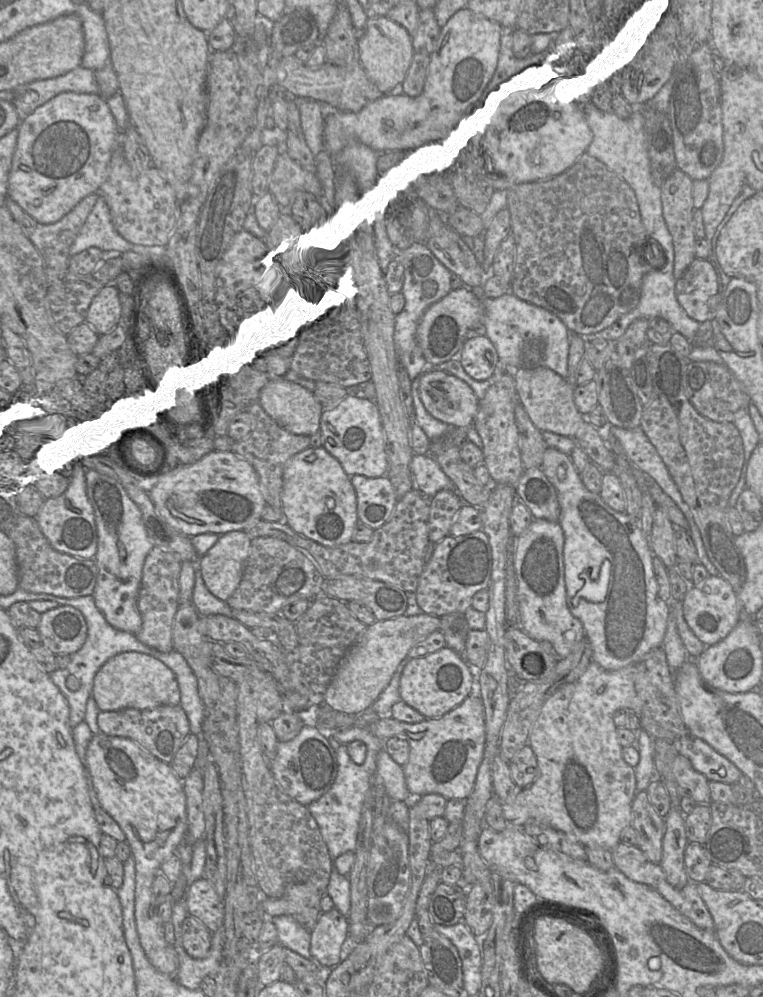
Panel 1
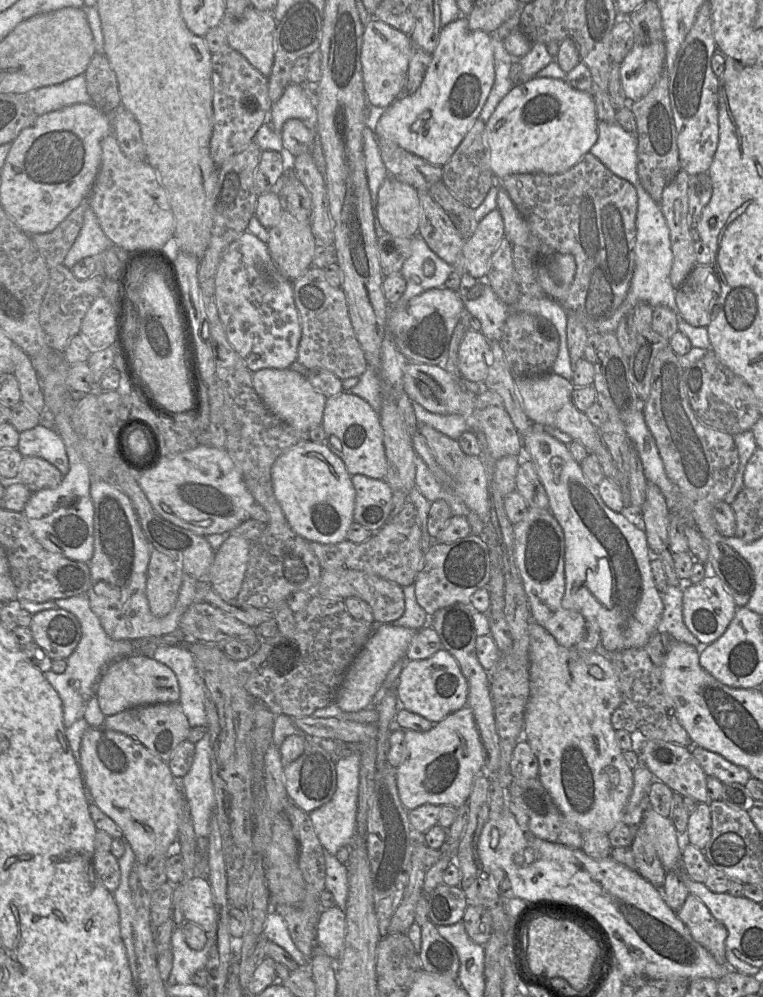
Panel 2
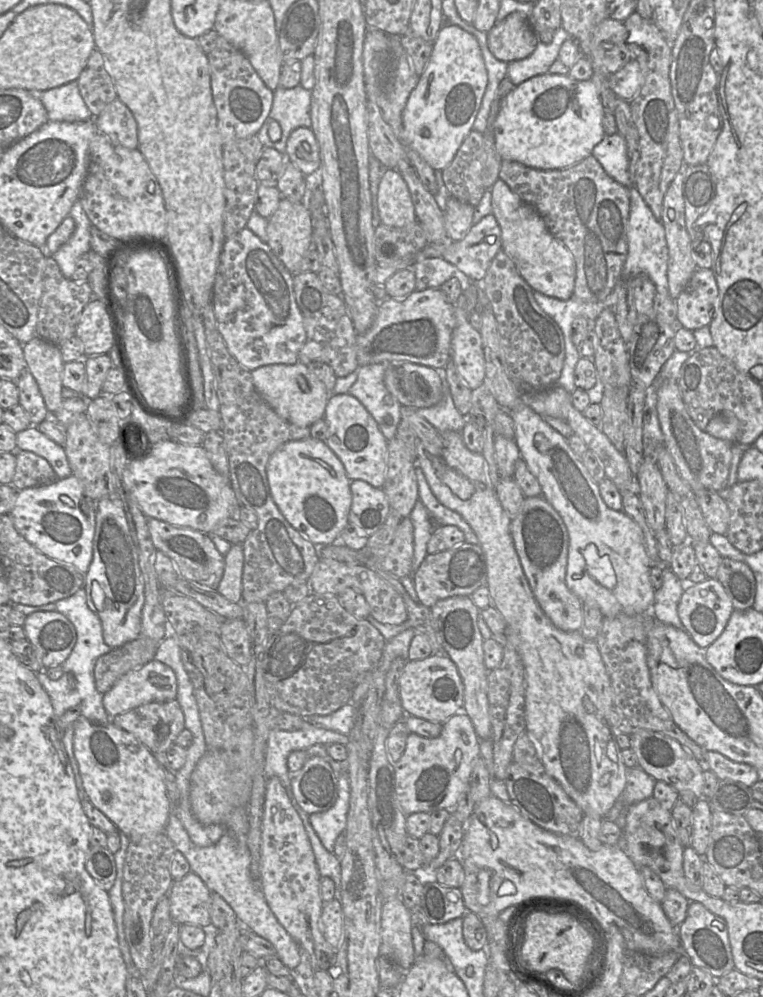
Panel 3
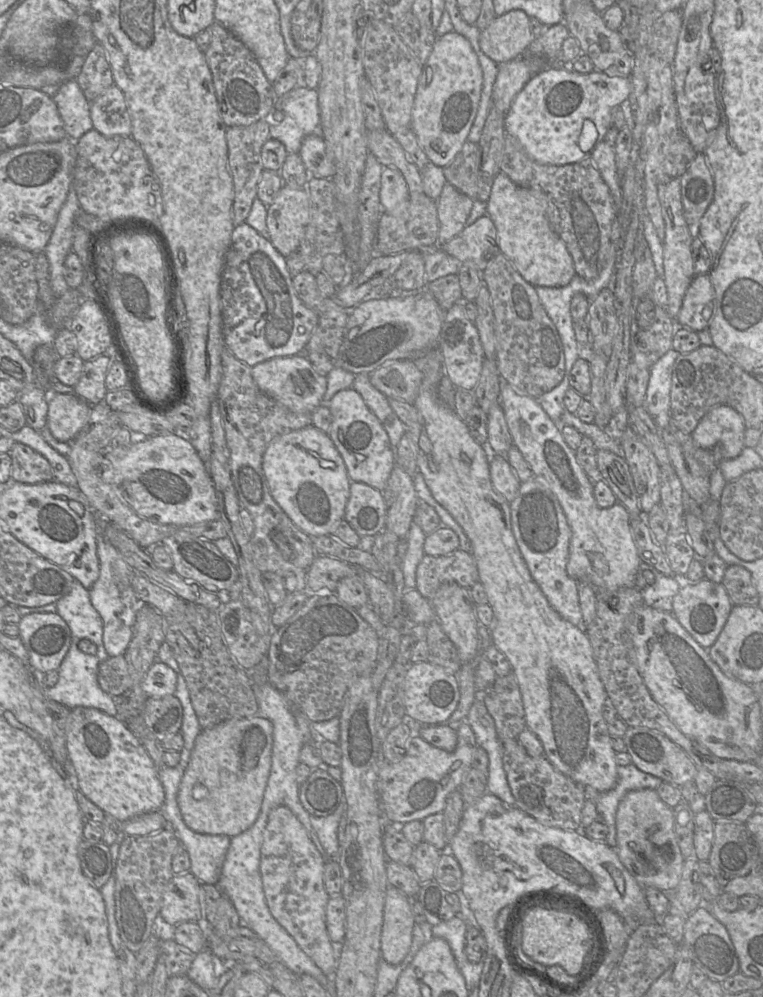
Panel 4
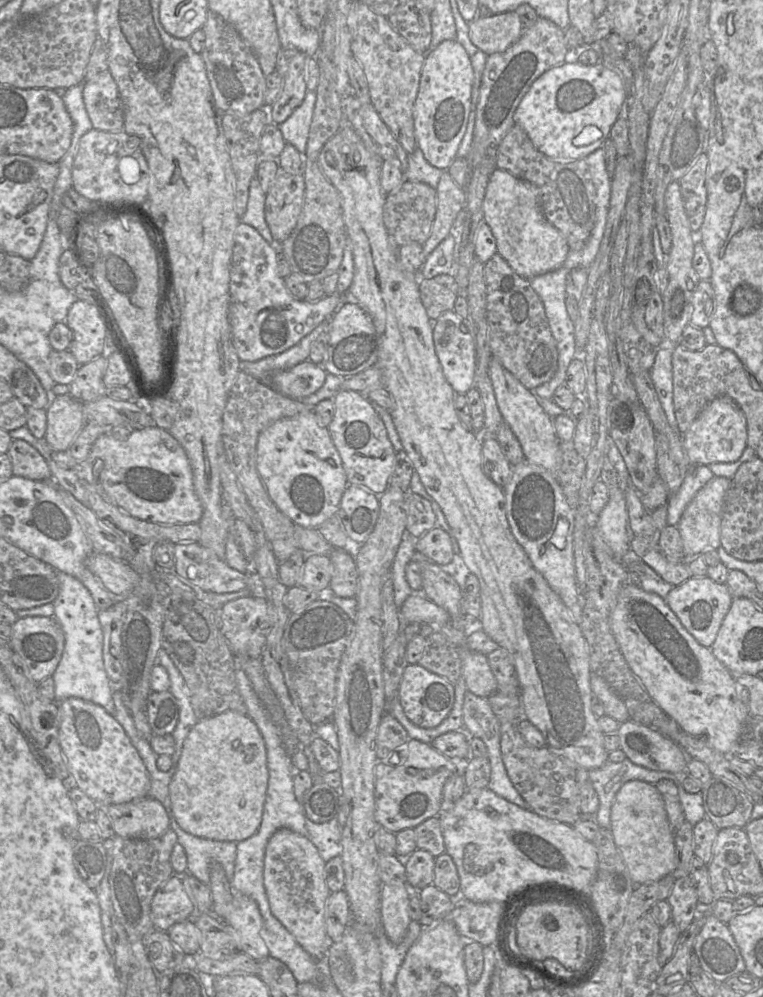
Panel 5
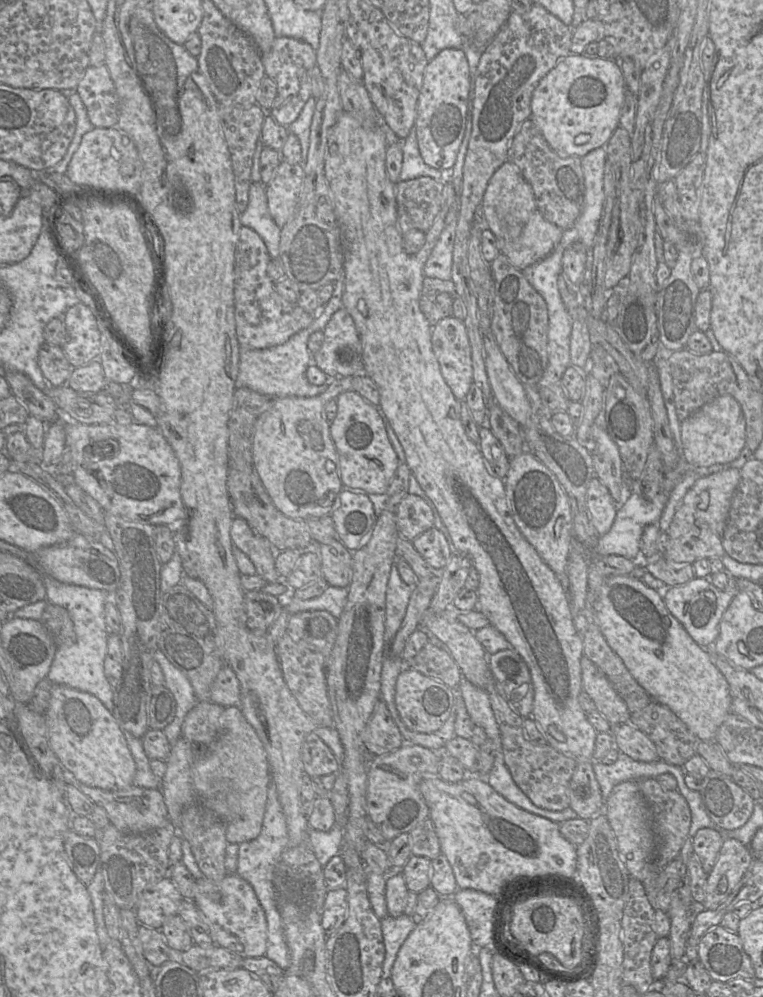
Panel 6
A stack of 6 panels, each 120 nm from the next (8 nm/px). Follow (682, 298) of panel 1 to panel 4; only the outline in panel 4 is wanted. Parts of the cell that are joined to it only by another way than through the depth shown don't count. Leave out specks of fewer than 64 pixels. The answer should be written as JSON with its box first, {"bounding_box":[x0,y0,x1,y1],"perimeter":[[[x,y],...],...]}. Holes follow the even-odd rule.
{"bounding_box":[676,274,715,331],"perimeter":[[[709,274],[695,275],[683,298],[676,323],[694,331],[709,327],[715,316],[715,291]]]}

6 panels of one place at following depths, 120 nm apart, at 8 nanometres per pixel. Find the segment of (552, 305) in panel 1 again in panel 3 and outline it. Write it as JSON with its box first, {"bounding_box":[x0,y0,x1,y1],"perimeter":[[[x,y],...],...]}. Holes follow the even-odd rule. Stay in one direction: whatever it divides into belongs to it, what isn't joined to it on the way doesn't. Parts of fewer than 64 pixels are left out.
{"bounding_box":[499,155,629,303],"perimeter":[[[593,155],[569,168],[549,171],[503,160],[499,178],[538,211],[549,232],[572,253],[576,265],[573,296],[591,303],[606,299],[621,280],[628,255],[629,188],[608,176]]]}

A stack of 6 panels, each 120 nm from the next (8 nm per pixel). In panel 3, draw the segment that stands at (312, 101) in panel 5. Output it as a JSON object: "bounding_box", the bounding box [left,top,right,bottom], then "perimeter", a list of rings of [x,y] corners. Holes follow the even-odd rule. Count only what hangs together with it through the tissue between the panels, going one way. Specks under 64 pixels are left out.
{"bounding_box":[257,85,312,164],"perimeter":[[[301,85],[291,89],[279,86],[273,93],[274,98],[269,117],[263,123],[257,136],[264,147],[274,148],[282,153],[286,164],[291,162],[286,153],[286,145],[290,134],[299,127],[312,127],[312,93]],[[271,119],[279,122],[281,126],[282,136],[277,142],[271,141],[268,135]]]}

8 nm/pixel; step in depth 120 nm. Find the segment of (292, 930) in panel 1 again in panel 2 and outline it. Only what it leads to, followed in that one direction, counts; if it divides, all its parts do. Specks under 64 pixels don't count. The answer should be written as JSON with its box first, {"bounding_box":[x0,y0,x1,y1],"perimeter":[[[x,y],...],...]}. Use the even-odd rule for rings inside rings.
{"bounding_box":[263,909,310,966],"perimeter":[[[271,909],[265,919],[263,936],[285,949],[301,966],[309,966],[310,959],[305,957],[293,942],[284,918]]]}

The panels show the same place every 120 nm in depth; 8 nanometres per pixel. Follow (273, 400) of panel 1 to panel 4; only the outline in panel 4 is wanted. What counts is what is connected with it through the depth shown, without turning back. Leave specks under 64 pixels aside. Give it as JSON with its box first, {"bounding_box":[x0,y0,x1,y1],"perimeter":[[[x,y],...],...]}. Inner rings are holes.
{"bounding_box":[251,356,327,412],"perimeter":[[[305,356],[274,357],[251,367],[252,378],[267,396],[294,412],[313,412],[322,404],[327,389],[327,379],[317,373]]]}

